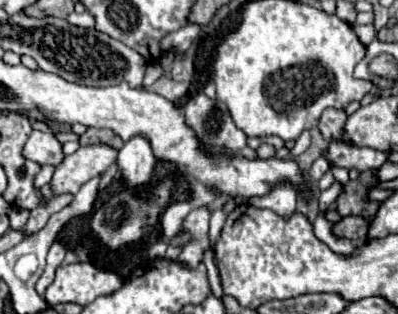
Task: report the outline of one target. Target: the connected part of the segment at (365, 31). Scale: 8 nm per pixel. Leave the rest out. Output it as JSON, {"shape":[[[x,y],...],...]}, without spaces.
{"shape":[[[373,23],[371,25],[353,25],[353,29],[357,31],[357,37],[361,39],[361,43],[365,43],[365,45],[369,45],[375,39],[375,33],[377,33]]]}

